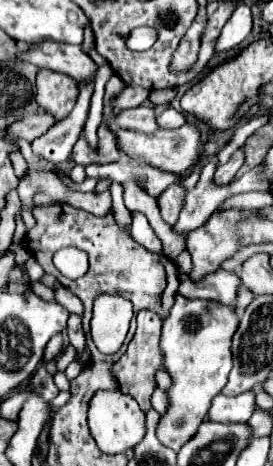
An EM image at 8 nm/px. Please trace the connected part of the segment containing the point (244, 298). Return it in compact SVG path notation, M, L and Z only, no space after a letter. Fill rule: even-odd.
M240 285L238 289L238 297L236 299L236 311L241 314L246 307L252 302L253 295L243 285Z

